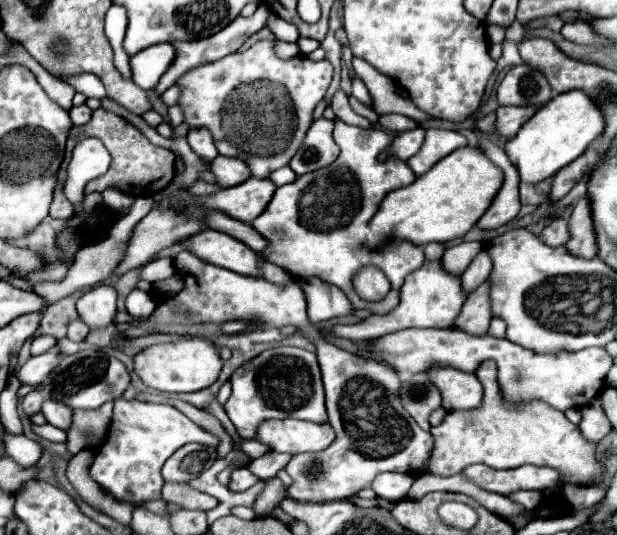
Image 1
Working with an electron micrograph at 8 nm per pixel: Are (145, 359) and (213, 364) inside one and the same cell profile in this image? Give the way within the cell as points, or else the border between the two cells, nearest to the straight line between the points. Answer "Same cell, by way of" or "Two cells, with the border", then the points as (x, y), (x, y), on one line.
Same cell, by way of (179, 364)

